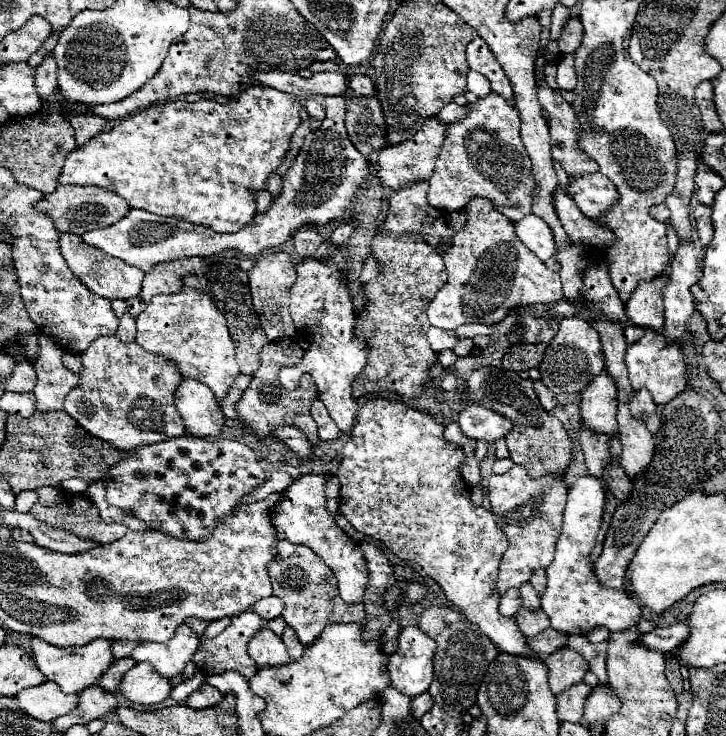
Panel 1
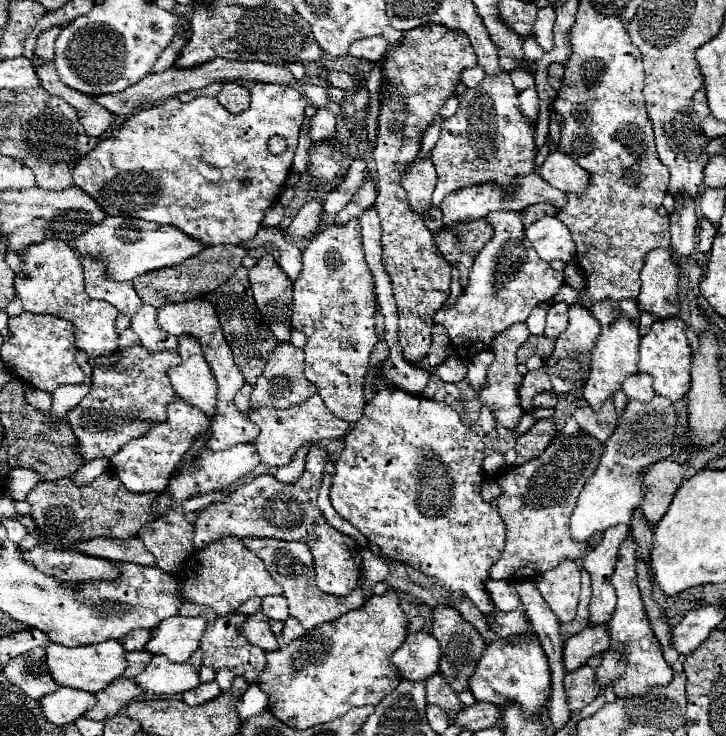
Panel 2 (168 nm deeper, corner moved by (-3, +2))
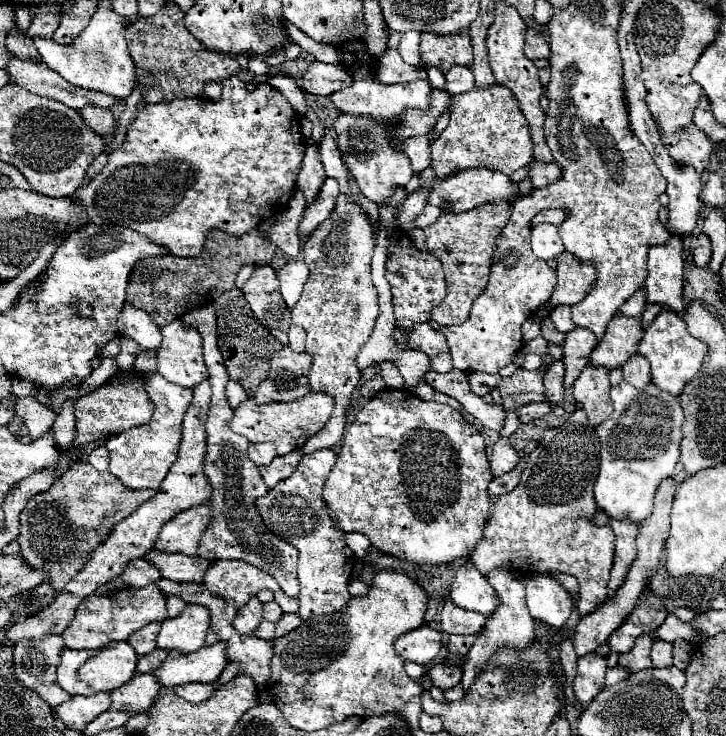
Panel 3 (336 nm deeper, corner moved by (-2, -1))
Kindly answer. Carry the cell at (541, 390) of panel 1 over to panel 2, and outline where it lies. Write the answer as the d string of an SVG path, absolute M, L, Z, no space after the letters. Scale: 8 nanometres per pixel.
M538 392L538 396L534 396L534 408L556 408L558 404L558 396L554 392Z

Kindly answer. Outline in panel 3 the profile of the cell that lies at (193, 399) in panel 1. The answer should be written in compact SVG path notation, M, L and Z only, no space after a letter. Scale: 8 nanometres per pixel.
M181 319L161 329L163 341L157 349L157 371L171 383L195 387L207 377L201 351L201 335L193 327L185 327Z

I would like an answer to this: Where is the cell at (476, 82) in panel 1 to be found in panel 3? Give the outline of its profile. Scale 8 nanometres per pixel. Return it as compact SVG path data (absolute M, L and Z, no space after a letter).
M453 65L447 73L445 73L445 91L455 97L459 93L471 91L475 87L473 83L473 73L469 71L469 67L461 67L461 65Z

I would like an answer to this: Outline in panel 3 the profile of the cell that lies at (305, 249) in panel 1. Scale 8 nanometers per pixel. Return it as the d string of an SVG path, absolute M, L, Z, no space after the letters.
M309 141L307 151L305 151L305 159L303 159L303 167L301 167L299 177L297 177L297 187L303 191L303 195L309 203L317 197L319 187L323 185L323 181L327 177L323 163L321 163L321 157L317 155L317 147L319 147L319 143Z

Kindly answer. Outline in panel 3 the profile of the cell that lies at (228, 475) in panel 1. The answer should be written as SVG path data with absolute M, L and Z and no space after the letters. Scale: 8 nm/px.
M251 443L249 445L249 451L247 451L247 457L255 463L255 465L267 465L275 459L277 451L271 443Z

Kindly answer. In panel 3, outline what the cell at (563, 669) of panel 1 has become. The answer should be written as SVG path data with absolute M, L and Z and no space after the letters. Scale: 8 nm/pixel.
M665 479L655 495L655 507L653 513L649 515L649 519L643 519L639 523L639 535L637 535L637 559L633 561L633 565L629 567L629 573L623 579L621 589L617 589L613 595L609 595L605 599L603 607L597 607L597 611L581 617L579 625L577 625L577 633L573 637L573 645L577 655L587 655L593 653L599 645L607 643L609 635L625 621L625 617L635 609L641 593L647 589L647 585L651 583L651 579L655 577L657 569L659 569L659 557L663 551L663 543L667 539L669 533L669 513L671 513L671 503L673 503L673 493L675 493L675 481L673 479Z

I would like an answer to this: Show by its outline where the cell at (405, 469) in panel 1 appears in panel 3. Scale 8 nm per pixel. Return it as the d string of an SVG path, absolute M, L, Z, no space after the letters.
M383 389L359 407L353 421L345 427L343 447L325 481L323 499L337 515L343 531L367 535L377 549L401 561L439 565L471 555L477 541L481 541L489 513L487 485L491 479L483 437L459 411L449 405L423 401L409 391Z

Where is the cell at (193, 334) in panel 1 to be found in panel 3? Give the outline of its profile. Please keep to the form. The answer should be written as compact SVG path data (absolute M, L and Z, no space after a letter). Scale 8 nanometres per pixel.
M207 305L207 307L199 307L199 309L185 313L181 319L185 325L191 325L193 329L197 329L203 337L203 355L205 355L205 363L209 369L209 381L213 387L211 407L209 407L209 415L207 415L207 455L205 455L205 463L203 463L203 471L213 489L213 493L209 497L211 521L201 535L199 555L203 559L211 559L211 561L217 561L217 559L247 561L263 571L269 571L269 575L273 575L279 581L281 589L287 595L297 597L299 595L297 549L293 545L281 541L279 537L275 537L263 525L263 519L255 507L255 501L259 497L263 497L269 489L265 487L257 465L247 457L249 441L243 435L237 435L229 429L233 409L229 407L227 397L225 397L225 385L229 381L229 375L225 371L225 365L223 365L225 361L223 361L219 345L217 345L217 311L213 305Z

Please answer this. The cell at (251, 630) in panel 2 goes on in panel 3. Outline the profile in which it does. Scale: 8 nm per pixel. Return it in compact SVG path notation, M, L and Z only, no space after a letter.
M257 597L249 599L249 603L245 603L245 607L241 607L241 609L237 611L237 617L233 619L235 631L241 633L241 635L251 635L253 629L255 629L255 627L261 623L261 619L263 619L261 609L263 609L263 603L261 603Z

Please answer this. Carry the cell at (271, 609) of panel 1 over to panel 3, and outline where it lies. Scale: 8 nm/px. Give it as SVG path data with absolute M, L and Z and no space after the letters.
M269 601L269 603L263 605L263 619L277 623L277 621L281 619L281 615L283 615L283 611L281 611L281 607L277 605L277 601Z

